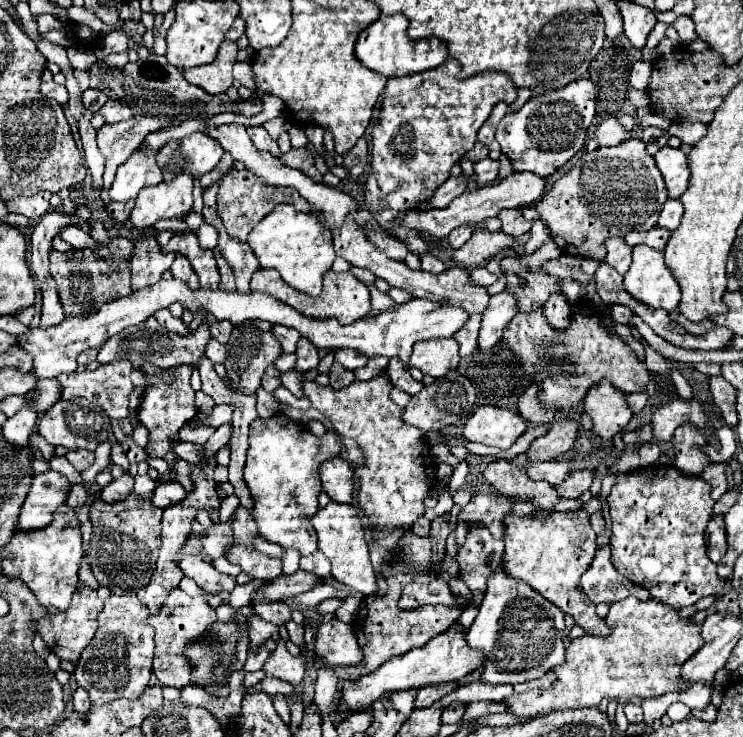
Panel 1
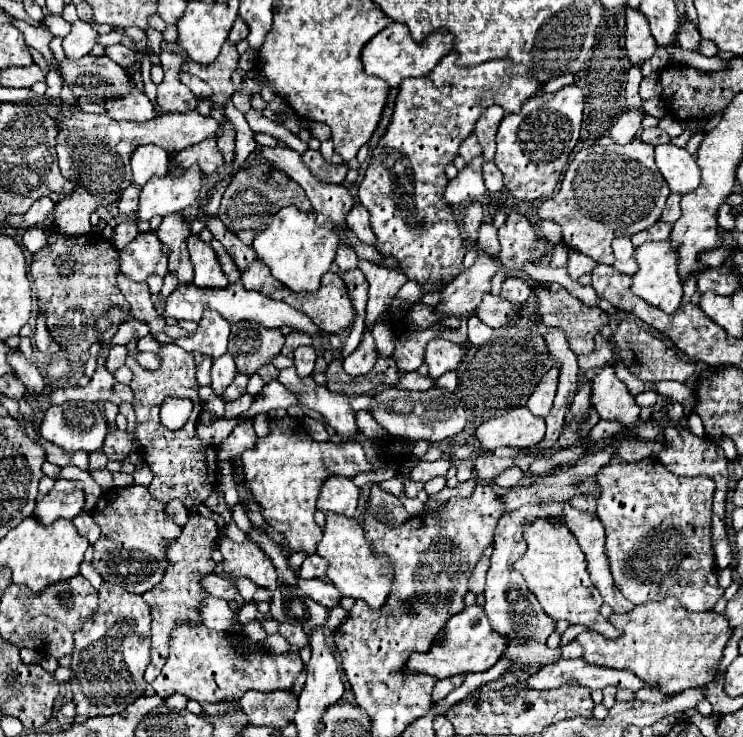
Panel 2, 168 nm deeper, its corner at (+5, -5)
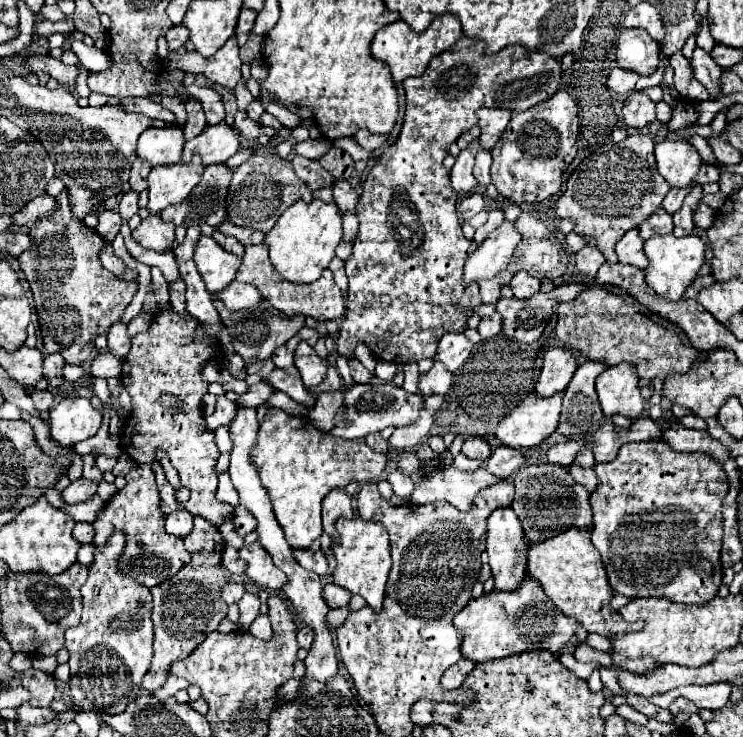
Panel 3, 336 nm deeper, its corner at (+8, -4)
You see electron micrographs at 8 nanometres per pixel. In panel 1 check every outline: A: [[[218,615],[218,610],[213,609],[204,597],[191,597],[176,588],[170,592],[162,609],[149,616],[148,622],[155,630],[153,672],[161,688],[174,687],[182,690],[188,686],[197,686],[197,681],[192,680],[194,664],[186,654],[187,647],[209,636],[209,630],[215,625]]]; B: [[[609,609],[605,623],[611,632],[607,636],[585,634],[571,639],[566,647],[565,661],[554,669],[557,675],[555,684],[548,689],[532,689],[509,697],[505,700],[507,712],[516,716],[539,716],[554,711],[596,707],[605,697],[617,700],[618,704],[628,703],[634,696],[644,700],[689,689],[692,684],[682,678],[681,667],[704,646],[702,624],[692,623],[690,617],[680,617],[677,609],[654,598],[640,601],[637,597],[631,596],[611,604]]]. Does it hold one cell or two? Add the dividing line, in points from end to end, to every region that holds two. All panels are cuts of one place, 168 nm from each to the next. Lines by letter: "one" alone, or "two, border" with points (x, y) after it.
A: one
B: one

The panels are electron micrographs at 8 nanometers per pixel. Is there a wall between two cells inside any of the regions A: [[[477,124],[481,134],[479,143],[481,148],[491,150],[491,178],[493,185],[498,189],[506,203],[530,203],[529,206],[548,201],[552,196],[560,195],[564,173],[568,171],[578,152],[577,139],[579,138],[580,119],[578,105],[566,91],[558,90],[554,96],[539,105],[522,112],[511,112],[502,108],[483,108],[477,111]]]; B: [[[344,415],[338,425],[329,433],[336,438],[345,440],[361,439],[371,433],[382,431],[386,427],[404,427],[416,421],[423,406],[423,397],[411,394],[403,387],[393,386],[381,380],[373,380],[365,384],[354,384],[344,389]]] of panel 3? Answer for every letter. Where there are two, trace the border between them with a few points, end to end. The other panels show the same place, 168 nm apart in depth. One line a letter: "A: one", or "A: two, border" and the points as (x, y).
A: two, border (512, 112), (507, 127), (491, 150)
B: one

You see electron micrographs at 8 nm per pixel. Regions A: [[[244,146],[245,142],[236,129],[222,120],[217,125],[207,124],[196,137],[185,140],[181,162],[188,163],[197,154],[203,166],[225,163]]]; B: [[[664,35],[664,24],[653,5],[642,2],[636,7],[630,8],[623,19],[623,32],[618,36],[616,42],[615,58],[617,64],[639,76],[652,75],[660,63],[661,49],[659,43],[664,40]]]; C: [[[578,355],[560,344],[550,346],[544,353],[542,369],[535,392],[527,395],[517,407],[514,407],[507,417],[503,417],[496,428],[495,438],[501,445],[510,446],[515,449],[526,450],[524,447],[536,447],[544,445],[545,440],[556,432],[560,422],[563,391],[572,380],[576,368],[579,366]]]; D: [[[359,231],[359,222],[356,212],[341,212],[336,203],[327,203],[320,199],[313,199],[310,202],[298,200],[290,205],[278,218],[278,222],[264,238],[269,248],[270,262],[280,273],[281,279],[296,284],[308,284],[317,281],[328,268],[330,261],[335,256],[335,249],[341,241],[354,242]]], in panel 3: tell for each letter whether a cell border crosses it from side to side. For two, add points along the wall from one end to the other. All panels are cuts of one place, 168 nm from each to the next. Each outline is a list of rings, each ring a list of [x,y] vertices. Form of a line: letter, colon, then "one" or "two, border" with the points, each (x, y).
A: one
B: two, border (623, 30), (627, 28), (642, 28), (658, 44)
C: two, border (536, 391), (539, 396), (544, 397), (556, 392), (562, 392)
D: two, border (343, 212), (341, 237), (343, 240)

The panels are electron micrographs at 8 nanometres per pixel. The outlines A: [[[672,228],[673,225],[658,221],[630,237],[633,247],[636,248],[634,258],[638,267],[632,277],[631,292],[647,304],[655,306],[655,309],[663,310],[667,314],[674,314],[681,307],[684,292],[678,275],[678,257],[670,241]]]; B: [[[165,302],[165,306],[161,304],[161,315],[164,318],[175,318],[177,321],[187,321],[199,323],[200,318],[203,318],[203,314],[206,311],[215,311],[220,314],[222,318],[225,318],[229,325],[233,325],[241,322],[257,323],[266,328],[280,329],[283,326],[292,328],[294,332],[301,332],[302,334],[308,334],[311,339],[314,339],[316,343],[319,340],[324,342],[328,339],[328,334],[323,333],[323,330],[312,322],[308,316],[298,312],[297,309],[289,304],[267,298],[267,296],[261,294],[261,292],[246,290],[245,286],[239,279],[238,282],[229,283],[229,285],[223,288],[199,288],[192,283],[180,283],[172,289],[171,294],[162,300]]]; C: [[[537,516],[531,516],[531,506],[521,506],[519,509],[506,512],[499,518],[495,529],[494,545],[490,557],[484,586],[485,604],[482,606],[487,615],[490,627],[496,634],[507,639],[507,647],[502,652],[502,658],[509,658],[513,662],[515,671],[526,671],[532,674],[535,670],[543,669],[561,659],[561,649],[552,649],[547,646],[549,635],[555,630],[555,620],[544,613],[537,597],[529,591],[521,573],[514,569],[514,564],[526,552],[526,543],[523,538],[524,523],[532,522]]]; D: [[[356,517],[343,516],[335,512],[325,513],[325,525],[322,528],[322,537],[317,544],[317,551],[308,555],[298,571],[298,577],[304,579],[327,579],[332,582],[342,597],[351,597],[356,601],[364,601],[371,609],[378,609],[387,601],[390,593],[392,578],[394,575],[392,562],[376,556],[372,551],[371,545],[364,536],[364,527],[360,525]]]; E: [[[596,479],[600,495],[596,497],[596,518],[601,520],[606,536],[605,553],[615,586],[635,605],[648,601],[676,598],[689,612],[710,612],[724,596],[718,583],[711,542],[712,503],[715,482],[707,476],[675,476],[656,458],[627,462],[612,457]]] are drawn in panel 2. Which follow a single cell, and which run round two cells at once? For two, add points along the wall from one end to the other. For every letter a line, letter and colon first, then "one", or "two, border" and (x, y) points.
A: two, border (669, 240), (645, 241), (636, 248)
B: one
C: one
D: two, border (316, 552), (327, 562), (325, 577)
E: one

